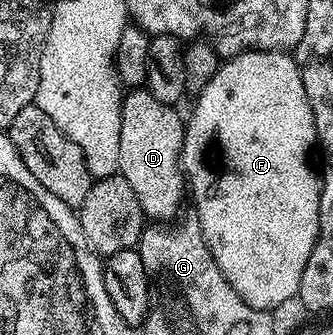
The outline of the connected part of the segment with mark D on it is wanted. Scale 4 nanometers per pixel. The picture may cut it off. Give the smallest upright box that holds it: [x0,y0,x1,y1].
[118,87,185,223]

